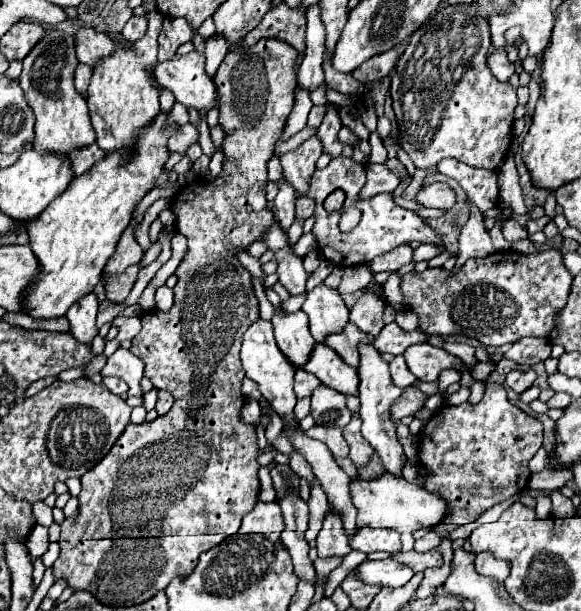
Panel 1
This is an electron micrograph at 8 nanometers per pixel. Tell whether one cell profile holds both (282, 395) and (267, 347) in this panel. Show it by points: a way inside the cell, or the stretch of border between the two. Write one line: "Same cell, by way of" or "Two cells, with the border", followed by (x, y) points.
Same cell, by way of (282, 384)

